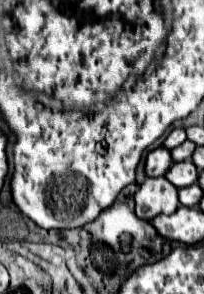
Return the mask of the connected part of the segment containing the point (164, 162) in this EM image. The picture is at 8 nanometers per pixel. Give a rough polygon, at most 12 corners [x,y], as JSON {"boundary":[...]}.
{"boundary":[[159,146],[145,158],[147,176],[163,176],[171,154]]}

